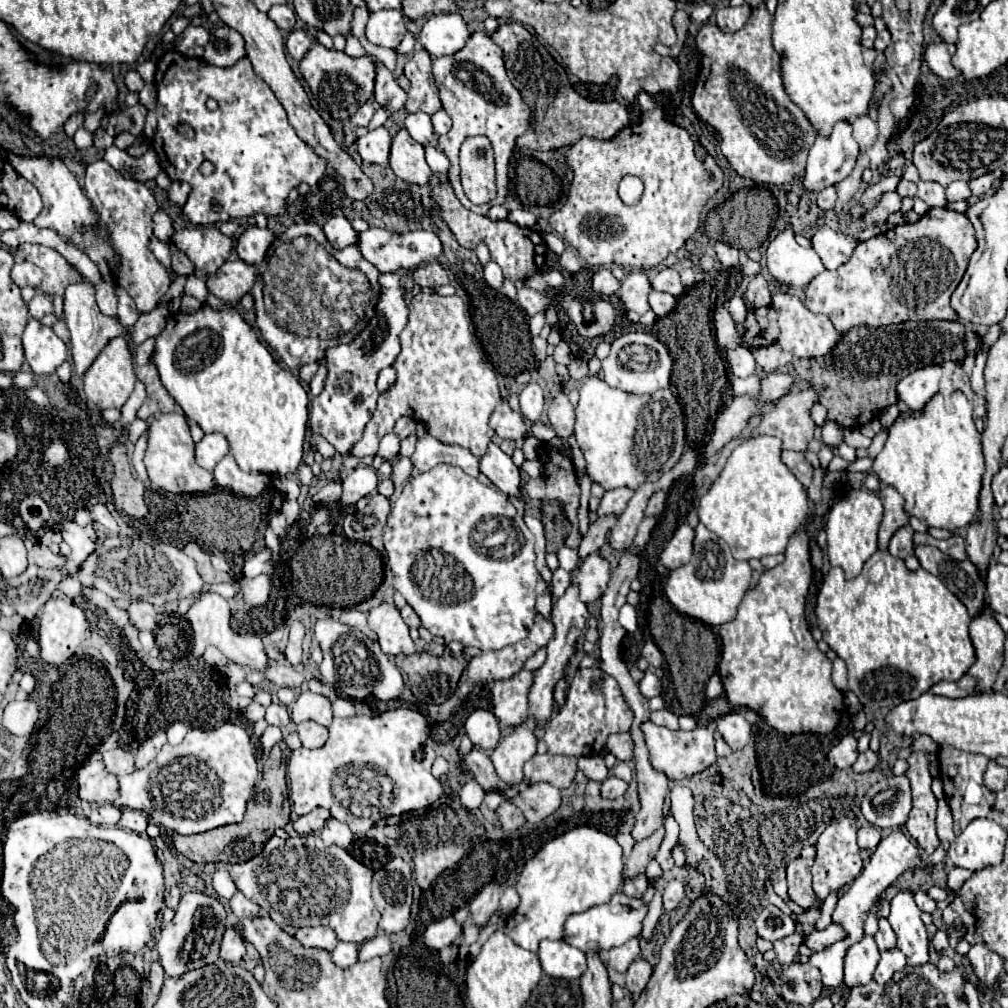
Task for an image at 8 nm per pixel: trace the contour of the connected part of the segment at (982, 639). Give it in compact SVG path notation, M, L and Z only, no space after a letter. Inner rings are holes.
M985 607L981 615L973 617L969 625L969 637L975 647L975 663L969 667L967 675L977 681L975 693L989 693L1003 665L1005 641L1005 633L1001 631L999 623L991 617L989 607Z

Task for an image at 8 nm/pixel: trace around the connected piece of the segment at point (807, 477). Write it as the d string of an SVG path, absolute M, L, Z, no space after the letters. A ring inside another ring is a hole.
M783 451L781 453L781 459L785 461L785 465L789 467L789 471L801 481L803 489L807 491L809 485L811 485L811 479L813 479L813 467L811 463L805 459L803 453L797 453L797 451Z

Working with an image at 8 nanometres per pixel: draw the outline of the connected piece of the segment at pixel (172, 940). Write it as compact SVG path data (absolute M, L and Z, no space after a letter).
M185 893L177 905L177 913L169 925L163 927L161 939L157 941L159 961L167 977L179 977L185 971L211 965L219 959L219 943L227 927L223 905L205 893Z

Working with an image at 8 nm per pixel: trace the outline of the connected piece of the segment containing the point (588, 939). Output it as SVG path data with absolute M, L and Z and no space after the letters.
M615 893L609 903L597 905L583 913L577 913L565 923L565 941L581 951L607 951L611 947L623 945L633 937L639 937L643 929L643 919L649 913L649 905L641 897L625 897L625 893Z

